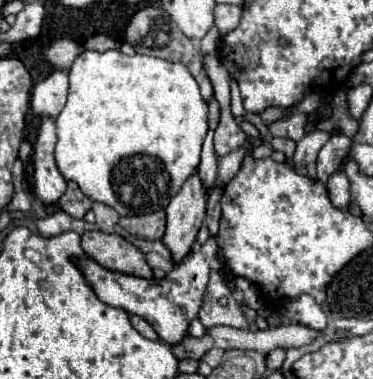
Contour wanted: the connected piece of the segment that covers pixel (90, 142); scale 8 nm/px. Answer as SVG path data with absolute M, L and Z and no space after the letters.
M84 50L72 64L70 68L70 88L68 88L68 102L60 116L56 118L56 128L58 128L58 144L56 144L56 164L58 170L66 180L72 180L80 186L80 190L92 200L92 202L102 202L110 208L114 208L120 216L138 216L138 214L150 214L156 210L164 210L170 200L180 192L182 184L196 172L200 164L200 148L202 140L208 130L208 104L200 96L200 88L188 68L180 62L168 62L162 58L154 56L126 56L120 50L108 50L108 52L94 52L94 50Z

